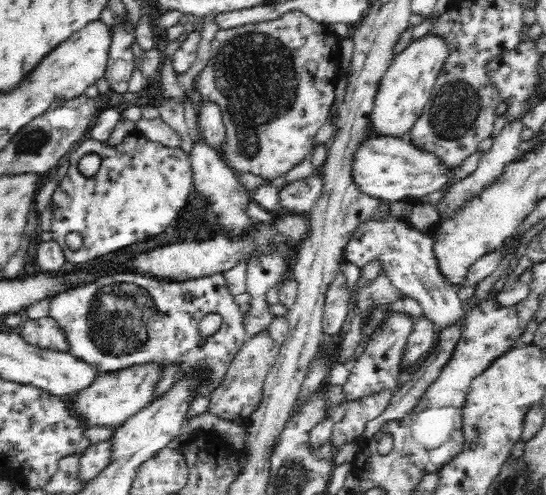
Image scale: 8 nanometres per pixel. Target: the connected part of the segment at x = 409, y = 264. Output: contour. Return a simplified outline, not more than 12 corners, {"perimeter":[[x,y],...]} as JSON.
{"perimeter":[[389,215],[360,224],[344,261],[379,260],[437,329],[464,303],[440,271],[430,232]]}

